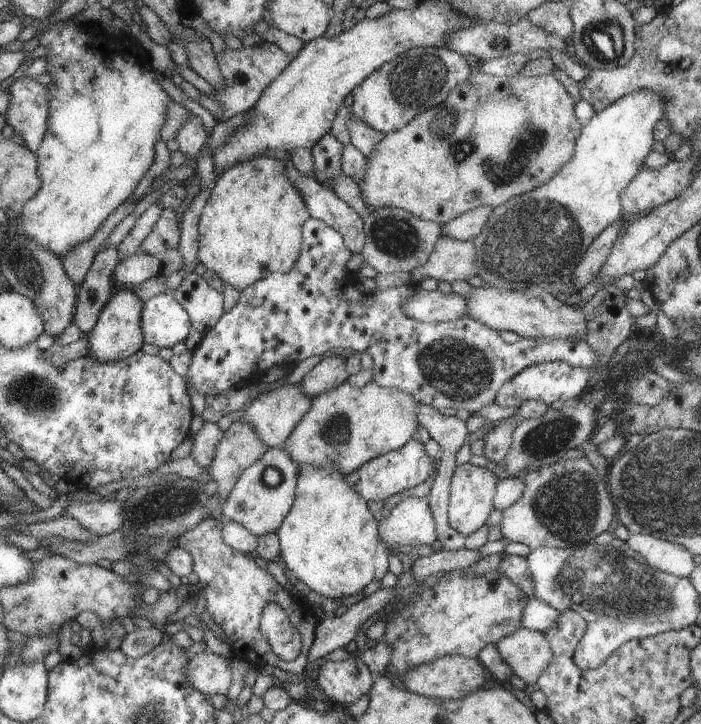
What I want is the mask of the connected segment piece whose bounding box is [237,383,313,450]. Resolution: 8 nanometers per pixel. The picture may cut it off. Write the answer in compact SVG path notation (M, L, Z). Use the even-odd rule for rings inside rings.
M299 383L283 384L279 388L263 392L253 398L237 421L250 424L256 435L267 444L267 447L283 450L290 432L298 426L308 409L311 408L312 398L302 391Z

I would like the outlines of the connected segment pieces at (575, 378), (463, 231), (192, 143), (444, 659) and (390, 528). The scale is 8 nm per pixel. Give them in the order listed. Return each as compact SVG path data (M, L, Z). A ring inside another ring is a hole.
M561 362L535 363L502 384L496 393L494 404L516 409L526 400L542 400L547 406L558 406L571 399L577 399L589 386L590 371L583 367Z
M487 205L465 211L462 215L456 216L442 225L440 236L445 235L458 241L472 239L480 233L492 212L492 207Z
M191 114L182 124L182 127L176 132L174 138L178 149L188 158L187 166L195 167L197 152L208 139L208 133L205 127L201 125L199 117Z
M443 655L439 659L435 659L433 663L417 665L409 669L400 679L404 688L416 695L437 697L438 699L458 699L469 695L470 692L477 691L486 682L488 676L485 666L477 658Z
M407 497L393 506L387 518L379 521L379 536L386 546L381 545L387 553L393 552L395 545L409 545L416 547L419 545L430 545L436 540L436 524L433 512L430 508L429 500L426 497Z

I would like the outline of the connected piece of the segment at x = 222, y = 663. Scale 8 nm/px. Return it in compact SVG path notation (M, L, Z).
M203 651L190 658L186 665L186 680L199 692L227 694L232 683L232 672L227 658Z

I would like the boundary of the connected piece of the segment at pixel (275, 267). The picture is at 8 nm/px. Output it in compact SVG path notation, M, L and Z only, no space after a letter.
M252 156L231 165L214 182L210 198L202 208L198 222L196 262L215 272L223 283L240 292L256 280L271 273L284 273L298 260L302 248L302 231L310 211L298 189L283 174L284 165L277 159Z

